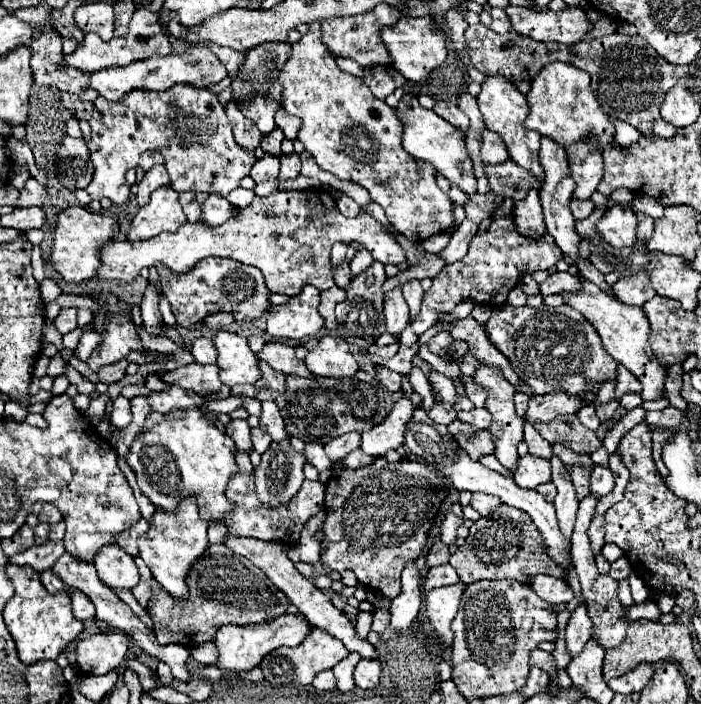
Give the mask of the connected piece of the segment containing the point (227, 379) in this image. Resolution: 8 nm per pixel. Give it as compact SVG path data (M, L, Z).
M217 331L213 339L219 357L219 377L223 385L243 385L243 383L255 383L261 377L257 355L249 349L247 337L241 337L231 331Z

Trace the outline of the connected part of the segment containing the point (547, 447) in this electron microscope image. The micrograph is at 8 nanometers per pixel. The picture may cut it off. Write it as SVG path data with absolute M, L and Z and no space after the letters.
M525 423L525 443L529 445L529 453L535 457L543 457L543 459L551 459L551 443L545 441L535 427L531 427L529 423Z

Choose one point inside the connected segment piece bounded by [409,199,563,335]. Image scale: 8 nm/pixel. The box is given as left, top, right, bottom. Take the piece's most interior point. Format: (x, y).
(497, 259)

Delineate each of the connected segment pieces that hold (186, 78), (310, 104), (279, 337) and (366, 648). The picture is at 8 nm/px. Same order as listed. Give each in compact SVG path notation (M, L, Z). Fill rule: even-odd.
M189 47L181 53L171 55L151 55L147 59L135 61L127 67L117 69L103 69L91 75L91 87L99 91L107 101L121 101L127 93L133 89L145 89L145 91L165 91L171 85L187 83L193 89L209 89L211 85L225 79L225 67L215 57L215 53L209 47Z
M317 21L311 23L309 31L301 37L301 41L291 43L289 57L283 63L283 67L277 71L277 81L283 87L281 107L287 113L291 113L303 121L303 125L297 133L297 139L303 143L305 151L309 151L315 157L315 163L319 165L319 169L329 171L339 179L347 179L347 181L363 185L371 193L371 199L385 209L389 223L401 235L411 239L413 243L419 243L419 241L427 239L429 235L443 233L443 231L451 229L455 223L453 203L437 187L437 183L435 183L437 171L433 169L433 165L429 165L425 161L417 161L405 153L405 149L401 145L403 123L397 117L397 109L393 109L385 101L373 97L373 93L369 93L369 87L361 79L357 79L349 73L343 73L337 67L335 57L321 43L319 25L321 23L317 23Z
M305 285L299 295L295 295L285 305L275 305L267 313L267 335L275 341L303 341L307 337L315 337L323 327L323 317L317 313L319 291L313 285Z
M229 535L229 537L225 539L225 545L227 545L229 549L233 549L235 553L247 557L255 567L259 567L259 569L273 581L273 585L275 585L277 589L281 589L281 591L289 597L289 601L307 617L307 621L309 621L311 625L315 625L315 627L319 627L319 629L331 633L331 635L333 635L335 639L339 639L349 651L357 651L363 659L379 659L377 649L375 649L367 639L357 637L355 623L349 621L347 615L345 615L343 611L339 611L339 609L329 601L329 597L327 597L321 589L317 589L309 579L305 579L305 577L295 569L293 561L287 557L287 551L289 551L287 545L283 545L283 543L279 543L279 541L259 541L259 539L233 537L233 535Z

